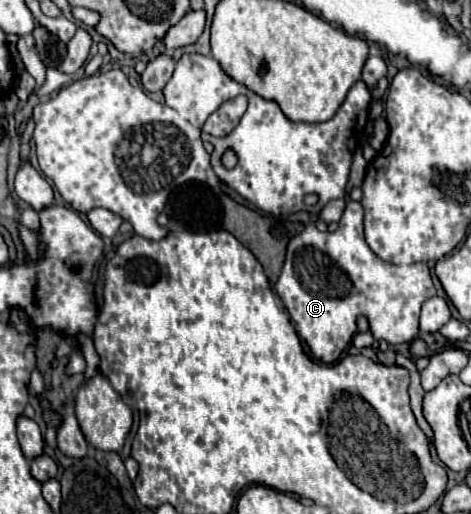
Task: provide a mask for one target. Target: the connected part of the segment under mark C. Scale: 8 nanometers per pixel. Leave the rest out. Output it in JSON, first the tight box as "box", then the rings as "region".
{"box":[275,200,435,364],"region":[[[351,200],[351,202],[347,202],[347,208],[345,208],[345,212],[343,212],[343,216],[341,216],[341,220],[339,220],[339,228],[337,228],[335,232],[319,232],[319,230],[315,228],[315,224],[309,224],[301,234],[297,234],[297,236],[293,236],[293,238],[291,238],[291,242],[289,242],[289,246],[287,246],[287,258],[285,258],[285,264],[283,264],[281,276],[279,276],[277,284],[275,284],[275,290],[277,290],[277,296],[281,298],[281,302],[285,304],[287,312],[289,312],[289,316],[291,316],[291,322],[293,322],[293,326],[297,328],[299,338],[307,344],[307,348],[309,348],[311,356],[313,356],[315,360],[323,362],[323,364],[337,362],[337,360],[341,358],[341,354],[349,348],[349,344],[351,344],[351,340],[353,340],[353,336],[355,336],[355,332],[357,332],[355,320],[357,320],[357,316],[359,316],[359,314],[367,316],[367,320],[369,320],[369,326],[371,326],[371,330],[373,330],[375,340],[385,340],[385,342],[389,342],[389,344],[403,344],[403,342],[411,342],[411,340],[419,334],[419,308],[421,308],[421,304],[423,304],[427,298],[435,296],[435,286],[433,286],[431,272],[429,272],[427,264],[417,262],[417,264],[409,264],[409,266],[395,266],[395,264],[387,264],[387,262],[379,260],[379,258],[371,252],[371,248],[367,246],[367,242],[365,242],[365,238],[363,238],[363,208],[361,208],[361,204],[359,204],[359,202],[353,202],[353,200]]]}

